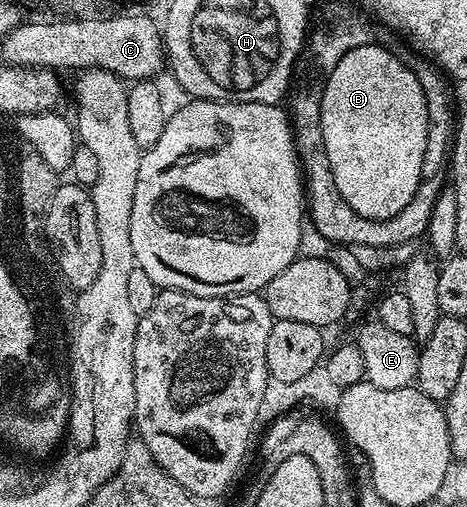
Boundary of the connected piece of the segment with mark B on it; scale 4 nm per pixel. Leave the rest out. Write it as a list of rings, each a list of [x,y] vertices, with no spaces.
[[[370,44],[360,48],[351,48],[331,72],[326,73],[327,85],[322,85],[321,99],[319,101],[318,131],[323,132],[321,147],[328,152],[329,166],[332,168],[333,180],[336,182],[337,191],[354,212],[362,218],[383,220],[393,218],[408,205],[413,194],[417,194],[417,188],[423,180],[421,162],[425,158],[425,142],[427,141],[427,103],[425,94],[421,90],[421,82],[417,82],[417,74],[409,70],[399,59],[395,57],[394,51],[383,47],[381,44]]]

